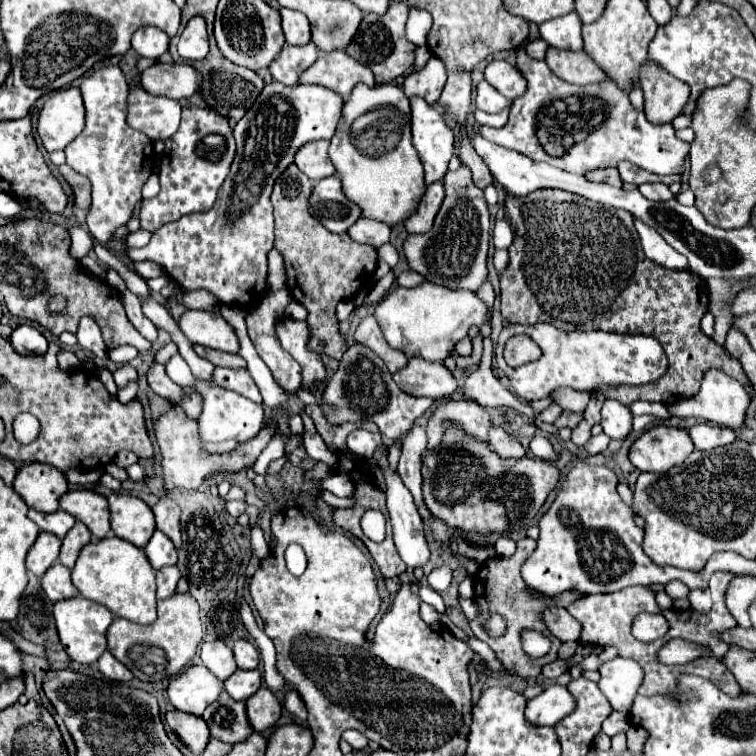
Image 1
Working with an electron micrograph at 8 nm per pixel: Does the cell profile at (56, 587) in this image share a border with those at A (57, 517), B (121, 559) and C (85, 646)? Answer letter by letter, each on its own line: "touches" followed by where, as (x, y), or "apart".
A: apart
B: touches (73, 582)
C: touches (65, 598)

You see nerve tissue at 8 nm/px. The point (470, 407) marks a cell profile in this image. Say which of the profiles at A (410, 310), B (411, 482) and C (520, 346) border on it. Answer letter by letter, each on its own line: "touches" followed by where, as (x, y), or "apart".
A: apart
B: touches (426, 440)
C: apart

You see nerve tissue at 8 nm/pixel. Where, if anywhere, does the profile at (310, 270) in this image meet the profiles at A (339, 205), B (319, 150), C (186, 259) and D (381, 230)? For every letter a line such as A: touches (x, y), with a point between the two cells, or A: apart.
A: touches (317, 219)
B: touches (303, 172)
C: touches (271, 203)
D: touches (360, 242)

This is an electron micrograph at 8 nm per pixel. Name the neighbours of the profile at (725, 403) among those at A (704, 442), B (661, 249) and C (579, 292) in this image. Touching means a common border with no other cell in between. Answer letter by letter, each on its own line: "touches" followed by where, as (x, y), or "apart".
A: touches (719, 425)
B: apart
C: touches (701, 381)

